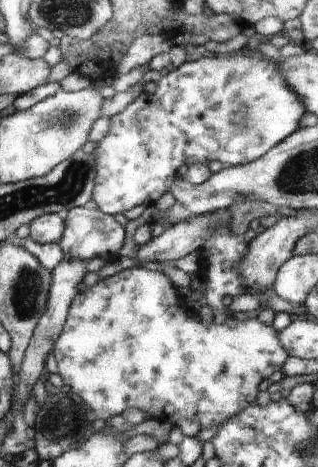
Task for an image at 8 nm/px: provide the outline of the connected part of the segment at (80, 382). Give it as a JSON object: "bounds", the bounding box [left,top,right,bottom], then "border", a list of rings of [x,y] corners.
{"bounds":[53,266,289,429],"border":[[[147,266],[125,269],[106,279],[101,279],[93,287],[81,288],[71,303],[63,332],[59,335],[59,338],[56,338],[53,347],[53,356],[55,356],[57,361],[58,374],[62,378],[62,385],[71,386],[72,391],[89,405],[89,408],[95,412],[99,419],[104,421],[121,414],[124,410],[131,407],[149,412],[151,414],[150,418],[161,419],[161,416],[167,416],[167,420],[170,422],[174,420],[173,416],[193,418],[199,421],[202,429],[210,429],[212,426],[221,424],[224,420],[231,418],[233,414],[239,413],[240,410],[255,402],[259,392],[259,384],[273,372],[281,370],[289,356],[279,342],[278,332],[273,326],[265,326],[257,318],[240,321],[239,318],[233,317],[228,323],[229,325],[218,325],[214,322],[207,328],[201,323],[201,320],[189,320],[189,316],[187,316],[189,312],[191,312],[191,308],[187,306],[187,302],[183,300],[169,277],[165,273],[151,270]]]}

